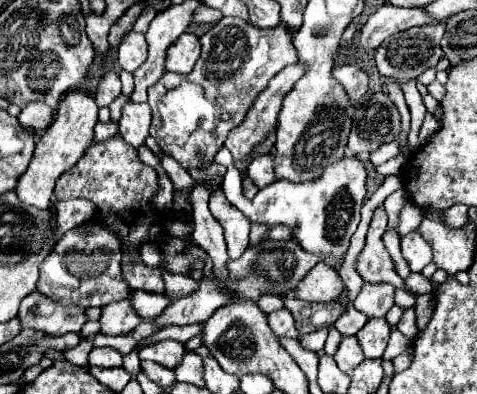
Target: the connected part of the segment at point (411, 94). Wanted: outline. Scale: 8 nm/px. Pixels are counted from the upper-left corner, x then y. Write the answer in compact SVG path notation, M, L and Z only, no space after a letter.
M400 80L402 84L402 90L404 90L404 96L406 96L406 104L408 104L408 110L410 110L410 116L412 116L412 122L410 122L410 134L408 134L408 144L412 148L418 148L418 130L422 126L422 120L424 120L424 114L426 114L426 108L424 108L424 100L420 96L420 92L416 90L416 84L412 80Z

